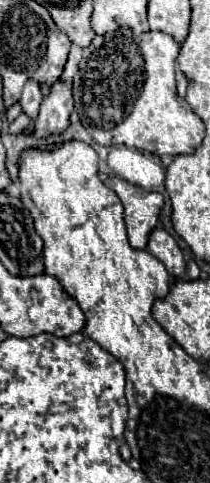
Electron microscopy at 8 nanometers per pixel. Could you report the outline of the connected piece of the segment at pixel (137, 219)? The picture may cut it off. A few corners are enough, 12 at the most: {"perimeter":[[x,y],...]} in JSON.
{"perimeter":[[119,176],[105,184],[125,208],[133,248],[145,248],[163,196]]}

